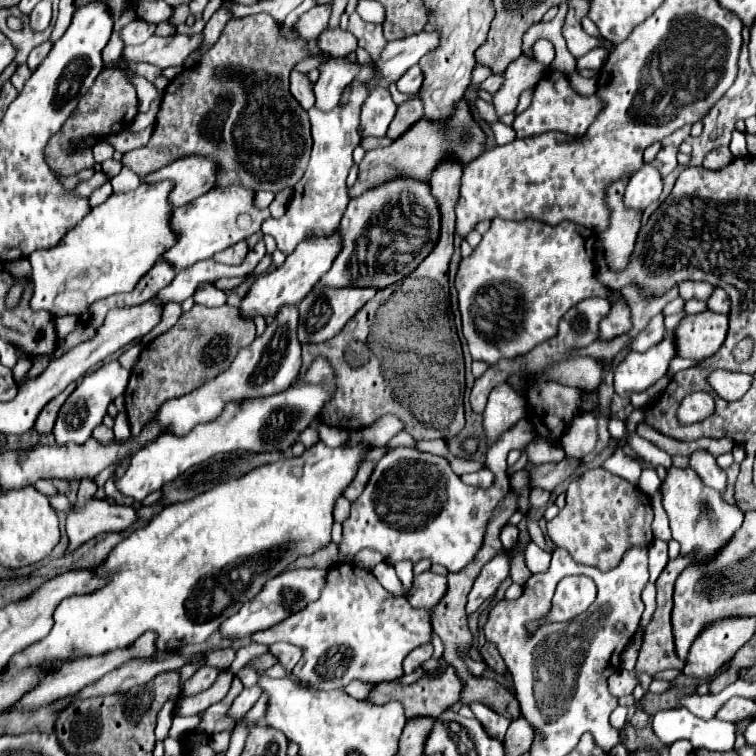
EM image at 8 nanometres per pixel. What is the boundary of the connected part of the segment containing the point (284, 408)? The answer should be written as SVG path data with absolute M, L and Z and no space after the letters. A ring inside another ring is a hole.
M317 356L309 364L305 376L301 376L285 392L277 392L275 396L265 396L257 400L227 402L221 412L221 418L207 424L197 424L185 436L177 436L171 430L161 432L157 438L149 440L149 444L145 444L141 450L133 454L127 472L123 474L123 478L117 480L117 488L125 496L131 496L135 502L141 502L169 480L175 480L181 472L209 460L215 454L287 452L297 442L297 436L305 428L309 428L313 420L319 418L327 400L333 398L333 392L335 392L333 366L325 356Z

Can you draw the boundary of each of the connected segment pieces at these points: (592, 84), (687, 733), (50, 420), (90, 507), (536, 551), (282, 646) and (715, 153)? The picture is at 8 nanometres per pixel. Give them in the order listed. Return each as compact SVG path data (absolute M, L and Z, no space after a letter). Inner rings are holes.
M573 72L571 84L573 84L573 88L581 90L579 94L595 94L597 92L597 78L583 78L577 72Z
M687 708L659 710L653 716L653 730L663 744L689 740L693 748L705 748L711 752L731 752L737 738L733 722L721 722L717 718L701 720Z
M69 384L59 396L55 396L55 398L53 398L53 400L41 410L41 414L39 414L39 418L37 418L35 426L33 426L39 434L43 434L43 432L51 432L51 430L53 430L53 424L55 424L57 412L59 412L59 408L63 406L63 402L67 400L67 396L75 390L75 386L77 386L77 384Z
M91 500L85 506L71 504L67 512L67 536L69 550L95 538L101 532L123 532L137 522L131 506L111 504L109 500Z
M529 542L525 546L525 564L531 572L547 572L549 560L551 560L551 554L539 548L535 542Z
M277 642L277 644L273 644L273 646L269 648L269 652L279 658L279 662L285 666L287 674L291 674L293 666L299 662L299 658L301 658L301 654L303 654L301 648L293 646L293 644L287 644L287 642Z
M721 146L721 148L715 148L711 150L705 160L703 160L703 168L709 168L709 170L721 170L725 168L729 162L733 160L733 154L727 146Z

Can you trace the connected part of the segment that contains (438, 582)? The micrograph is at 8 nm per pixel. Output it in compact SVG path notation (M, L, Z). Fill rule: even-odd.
M423 572L413 578L413 588L407 594L409 604L413 608L433 608L447 592L447 578L439 576L435 572Z

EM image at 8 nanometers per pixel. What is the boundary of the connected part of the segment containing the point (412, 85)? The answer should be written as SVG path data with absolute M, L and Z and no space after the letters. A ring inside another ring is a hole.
M413 66L401 76L401 80L397 80L397 90L405 94L413 94L421 88L421 84L423 84L423 72L419 66Z

